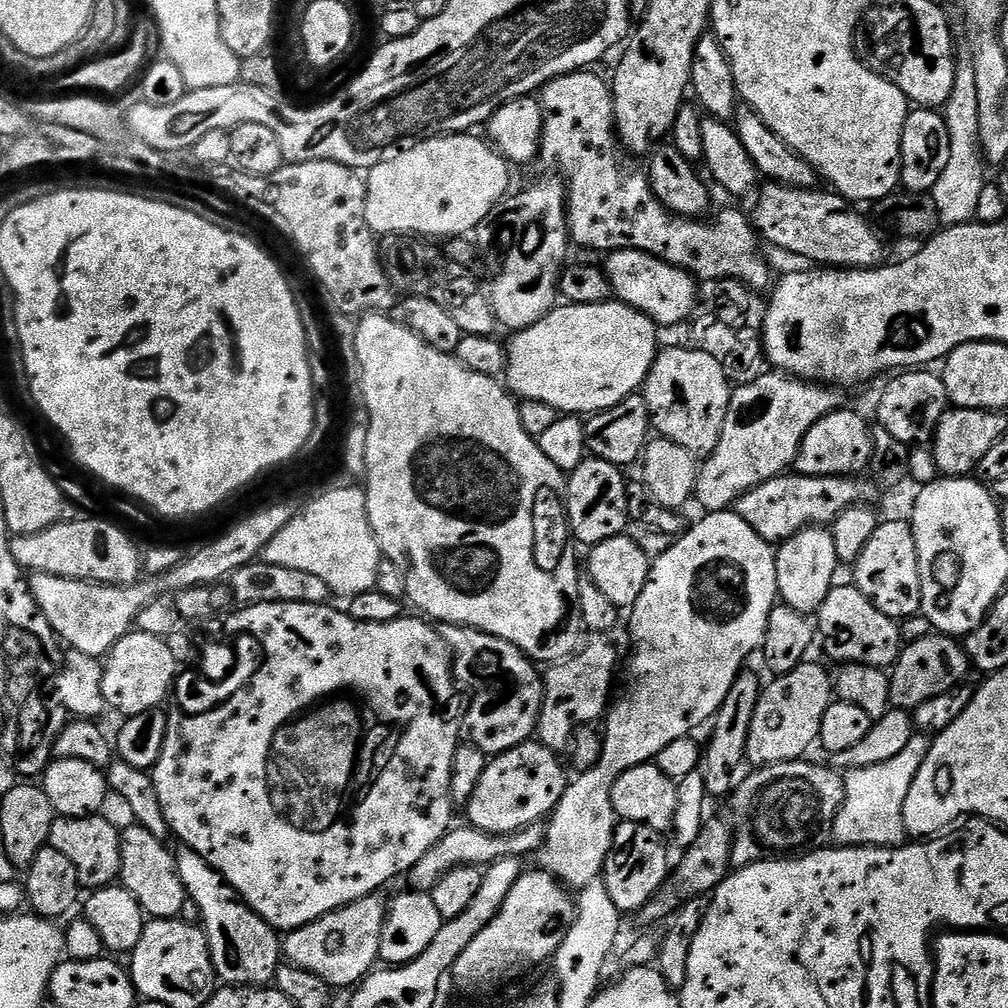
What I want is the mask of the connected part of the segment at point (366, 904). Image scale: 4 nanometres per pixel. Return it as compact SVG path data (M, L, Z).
M380 894L363 896L345 908L287 933L282 940L283 959L302 970L310 970L310 974L318 974L336 990L359 984L380 960L380 935L386 911L386 900L382 897Z

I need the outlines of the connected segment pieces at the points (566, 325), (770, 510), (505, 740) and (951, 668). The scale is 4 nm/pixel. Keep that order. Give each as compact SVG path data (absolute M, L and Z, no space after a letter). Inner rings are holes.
M609 302L582 306L561 303L534 322L534 326L519 329L513 335L516 337L507 341L506 387L513 397L521 401L546 402L546 406L554 406L560 414L604 412L643 389L644 380L656 361L656 332L658 325L644 312L631 308L629 304Z
M799 474L776 476L770 482L762 482L756 488L751 488L745 496L736 501L734 510L763 540L773 546L779 546L804 528L831 526L847 508L861 503L860 484L856 480L859 479L852 476L802 476Z
M441 623L438 628L440 637L448 643L449 648L452 650L454 657L454 676L461 685L464 684L468 688L472 688L472 692L476 697L472 700L472 705L467 705L466 711L462 716L462 736L467 743L473 744L478 750L482 750L484 755L491 758L494 756L499 756L501 752L509 752L511 748L516 748L519 744L525 743L535 733L536 724L540 721L540 707L544 701L544 682L542 679L542 672L533 661L529 660L525 656L524 651L522 651L518 646L514 646L510 642L506 642L502 638L497 636L491 636L485 632L480 632L476 628L465 628L463 626L457 626L455 624Z
M933 634L918 638L913 644L905 643L900 649L900 657L890 669L890 698L893 708L915 710L922 702L946 694L946 690L963 685L970 673L970 661L963 643L959 639L943 634Z

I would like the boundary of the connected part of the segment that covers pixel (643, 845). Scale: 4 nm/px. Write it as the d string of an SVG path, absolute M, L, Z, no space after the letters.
M629 820L617 823L602 879L609 890L610 899L621 913L639 913L640 908L646 906L646 902L650 902L654 894L664 887L664 882L670 875L668 848L664 845L664 840L661 832L650 826Z

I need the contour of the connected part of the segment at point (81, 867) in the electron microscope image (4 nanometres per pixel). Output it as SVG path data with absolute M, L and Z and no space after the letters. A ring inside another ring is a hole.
M104 814L60 816L50 826L47 847L58 850L58 854L63 854L74 865L81 889L107 888L117 883L120 874L120 833L121 829L115 828Z

